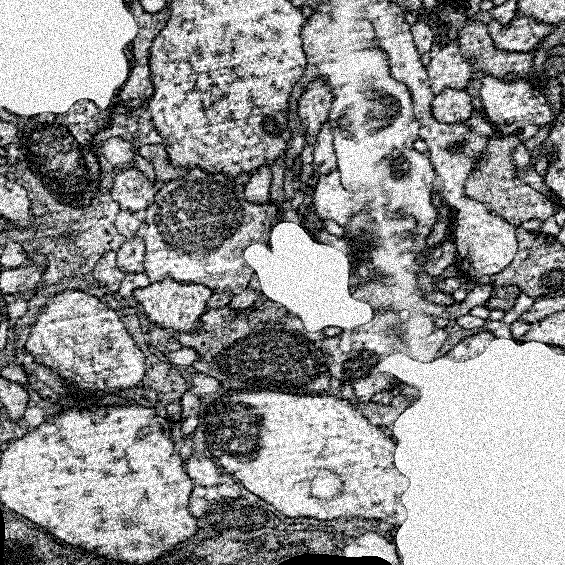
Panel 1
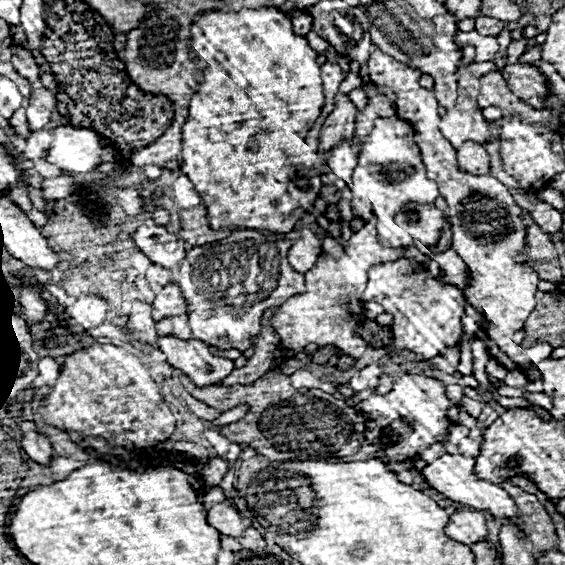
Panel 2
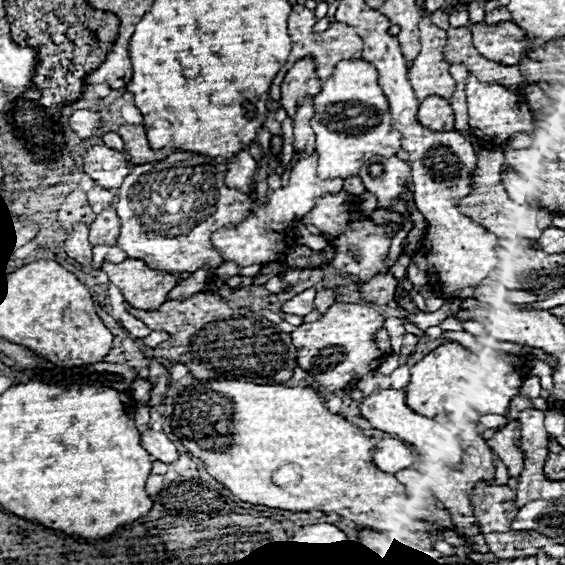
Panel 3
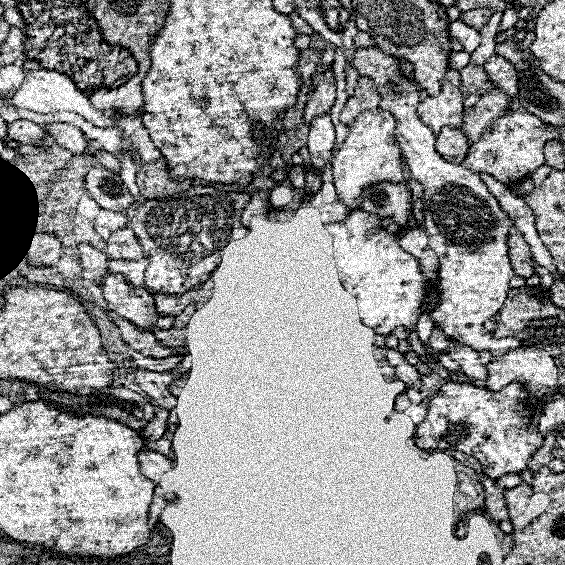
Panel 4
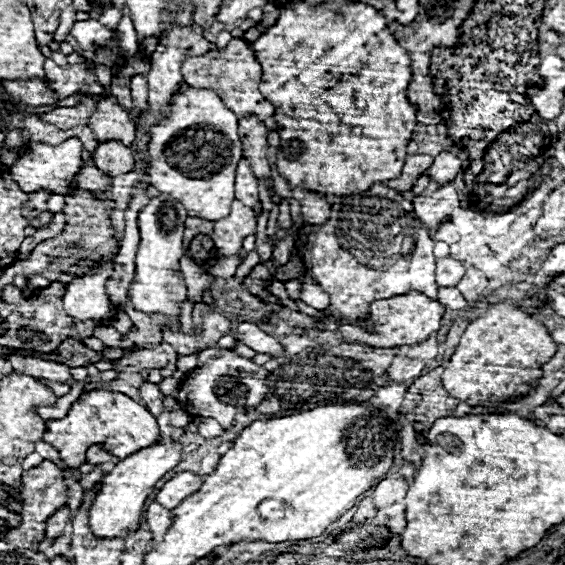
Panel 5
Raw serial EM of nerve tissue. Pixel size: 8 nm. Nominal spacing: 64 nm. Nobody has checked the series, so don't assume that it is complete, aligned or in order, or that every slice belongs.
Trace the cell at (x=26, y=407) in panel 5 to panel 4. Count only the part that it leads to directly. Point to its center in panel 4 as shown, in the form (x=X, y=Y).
(x=532, y=367)

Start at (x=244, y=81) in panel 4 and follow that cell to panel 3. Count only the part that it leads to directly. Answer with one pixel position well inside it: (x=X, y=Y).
(x=203, y=60)

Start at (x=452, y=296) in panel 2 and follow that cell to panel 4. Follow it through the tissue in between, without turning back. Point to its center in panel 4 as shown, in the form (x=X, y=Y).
(x=383, y=287)

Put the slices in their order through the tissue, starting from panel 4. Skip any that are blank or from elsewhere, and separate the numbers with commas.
4, 2, 3, 1, 5

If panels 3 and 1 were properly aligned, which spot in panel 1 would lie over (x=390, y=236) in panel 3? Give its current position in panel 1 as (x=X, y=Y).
(x=412, y=228)

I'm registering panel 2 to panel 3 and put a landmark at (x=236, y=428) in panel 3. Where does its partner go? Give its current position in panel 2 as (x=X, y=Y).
(x=306, y=504)

